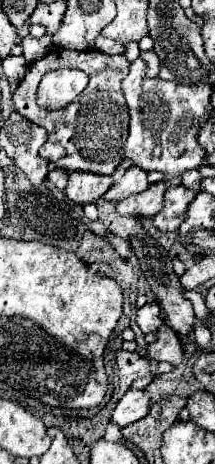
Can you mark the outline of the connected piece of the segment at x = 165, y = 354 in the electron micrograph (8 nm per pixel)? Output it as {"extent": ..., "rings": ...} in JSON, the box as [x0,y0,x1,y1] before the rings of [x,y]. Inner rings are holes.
{"extent":[149,325,183,367],"rings":[[[167,325],[159,327],[157,333],[159,333],[159,339],[149,345],[151,359],[155,359],[155,361],[167,361],[173,367],[177,367],[183,361],[183,347],[179,343],[179,337]]]}

